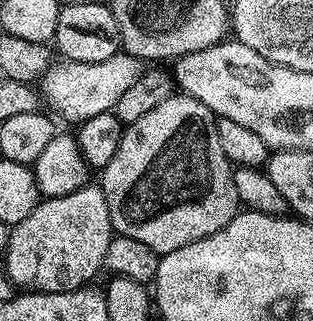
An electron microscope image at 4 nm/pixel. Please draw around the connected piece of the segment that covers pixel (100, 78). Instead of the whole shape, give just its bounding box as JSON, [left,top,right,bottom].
[40,51,144,123]

